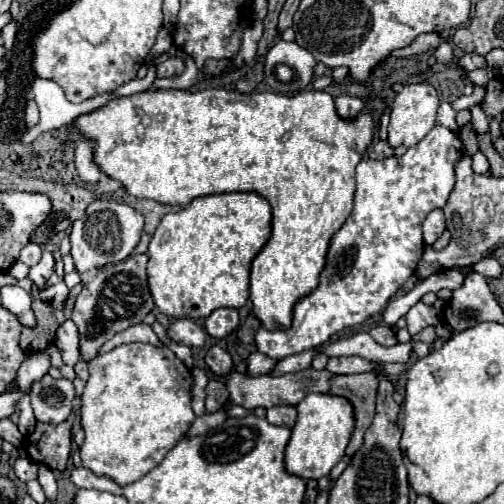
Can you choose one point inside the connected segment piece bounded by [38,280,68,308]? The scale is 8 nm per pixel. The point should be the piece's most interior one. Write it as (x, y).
(56, 294)

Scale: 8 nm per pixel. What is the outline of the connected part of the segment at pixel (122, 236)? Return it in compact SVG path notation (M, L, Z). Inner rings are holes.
M94 200L88 206L86 216L72 224L72 232L70 232L72 252L70 254L74 258L76 270L86 272L92 268L104 268L108 264L116 264L116 262L126 260L140 242L142 226L144 226L144 218L132 206L120 204L114 200L110 200L110 202L108 200Z

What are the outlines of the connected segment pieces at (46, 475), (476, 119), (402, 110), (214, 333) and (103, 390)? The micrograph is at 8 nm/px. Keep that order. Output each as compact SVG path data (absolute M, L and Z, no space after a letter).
M38 464L38 482L46 492L46 498L54 500L54 496L56 496L56 478L54 478L52 470L44 464Z
M472 106L470 112L472 112L472 126L474 126L474 130L476 130L478 134L488 132L488 118L486 118L484 110L482 110L480 106Z
M408 84L402 92L396 94L390 124L388 124L388 144L392 148L398 146L414 146L418 144L436 124L438 110L438 94L426 84Z
M218 308L206 318L206 330L212 338L226 338L240 324L236 308Z
M122 344L106 354L98 354L88 362L88 372L90 378L86 380L80 408L82 428L86 432L86 440L80 446L82 466L96 476L108 476L116 484L128 486L156 468L194 422L196 416L190 406L192 374L168 346L152 344Z

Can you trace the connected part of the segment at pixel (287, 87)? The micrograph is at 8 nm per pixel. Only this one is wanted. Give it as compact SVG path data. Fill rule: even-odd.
M278 40L266 54L264 76L272 90L280 94L294 94L304 90L312 82L314 66L316 66L316 60L308 50L300 48L296 42ZM278 66L288 66L292 70L292 78L280 80L276 74Z

